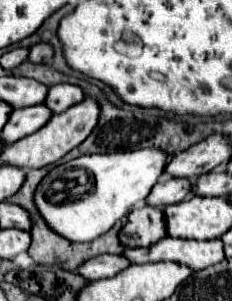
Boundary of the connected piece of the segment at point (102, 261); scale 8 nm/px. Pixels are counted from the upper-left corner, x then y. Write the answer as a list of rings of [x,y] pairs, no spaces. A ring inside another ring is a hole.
[[[99,255],[99,257],[93,257],[91,261],[85,261],[83,265],[79,265],[79,269],[75,269],[75,273],[85,277],[87,281],[97,281],[97,279],[107,279],[107,277],[117,275],[127,265],[129,265],[129,261],[121,255]]]

